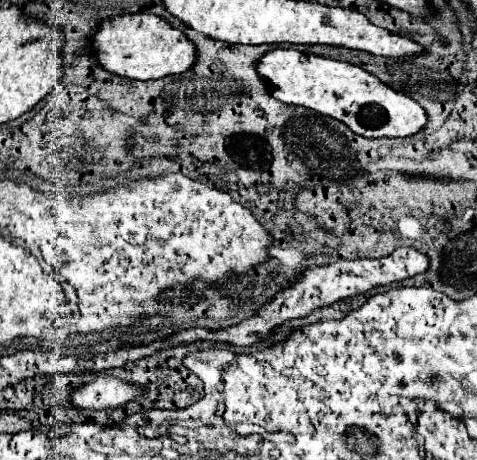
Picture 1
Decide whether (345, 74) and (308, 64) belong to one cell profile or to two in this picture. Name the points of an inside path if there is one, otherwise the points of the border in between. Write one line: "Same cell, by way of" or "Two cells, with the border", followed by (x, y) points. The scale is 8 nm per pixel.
Same cell, by way of (326, 67)

